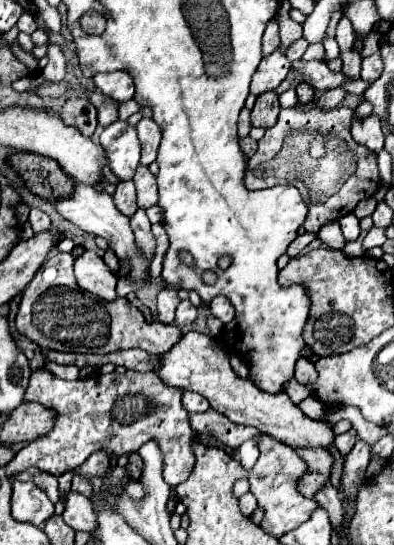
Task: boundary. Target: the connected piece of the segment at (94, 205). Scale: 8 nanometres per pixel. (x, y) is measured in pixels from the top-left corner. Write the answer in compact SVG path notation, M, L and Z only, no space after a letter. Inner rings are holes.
M78 183L76 189L74 189L74 197L70 197L70 199L58 199L56 201L56 209L60 211L60 215L64 219L72 221L80 229L104 237L108 241L108 245L114 249L120 265L128 265L130 267L130 271L128 271L128 279L130 281L148 281L150 279L148 259L142 253L142 249L138 247L138 243L136 243L134 231L130 227L130 219L116 209L114 199L108 193L104 193L104 191L98 193L98 191L94 191L94 187L90 187L86 183Z

